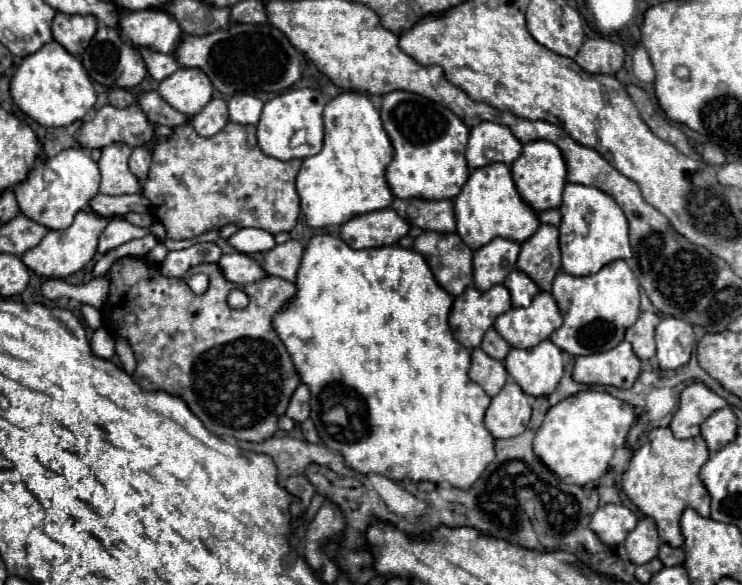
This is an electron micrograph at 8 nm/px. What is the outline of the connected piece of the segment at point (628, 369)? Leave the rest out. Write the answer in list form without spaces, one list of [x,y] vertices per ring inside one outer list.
[[[621,342],[607,352],[579,356],[573,368],[573,380],[581,384],[603,384],[631,388],[641,374],[641,360],[629,342]]]

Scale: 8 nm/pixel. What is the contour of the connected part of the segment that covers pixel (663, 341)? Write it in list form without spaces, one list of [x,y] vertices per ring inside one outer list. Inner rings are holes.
[[[663,318],[655,330],[657,340],[657,360],[661,370],[675,370],[689,362],[695,334],[689,322],[681,318]]]

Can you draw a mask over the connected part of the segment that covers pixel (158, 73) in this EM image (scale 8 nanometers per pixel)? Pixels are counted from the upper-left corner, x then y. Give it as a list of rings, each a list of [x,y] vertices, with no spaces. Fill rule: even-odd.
[[[135,48],[135,50],[143,56],[143,60],[145,60],[145,64],[147,64],[149,74],[151,74],[157,82],[165,80],[167,76],[171,76],[171,72],[175,72],[175,70],[179,68],[177,60],[175,60],[171,54],[151,52],[149,48]]]

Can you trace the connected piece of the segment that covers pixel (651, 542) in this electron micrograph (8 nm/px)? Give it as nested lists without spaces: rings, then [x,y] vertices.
[[[653,518],[639,520],[637,528],[625,540],[625,550],[629,560],[633,564],[647,564],[657,556],[657,548],[659,548],[659,536],[655,520]]]

